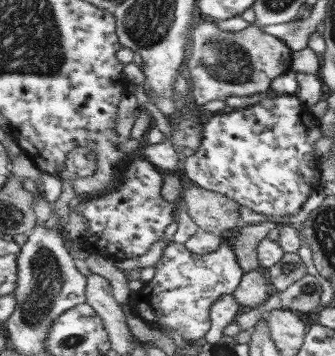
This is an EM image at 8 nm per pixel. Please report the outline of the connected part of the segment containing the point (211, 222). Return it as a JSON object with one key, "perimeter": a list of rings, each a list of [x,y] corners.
{"perimeter":[[[191,181],[184,190],[188,213],[200,226],[201,231],[221,235],[242,223],[239,204],[232,198],[207,190]]]}

